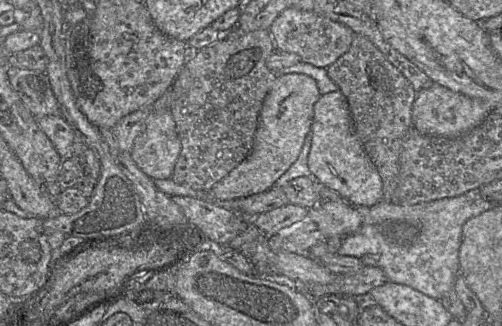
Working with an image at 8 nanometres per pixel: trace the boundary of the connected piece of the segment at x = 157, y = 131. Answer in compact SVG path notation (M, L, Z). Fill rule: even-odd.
M166 111L152 113L148 117L146 129L136 139L130 156L137 167L153 180L169 179L173 175L180 152L181 142L174 118L170 111Z

